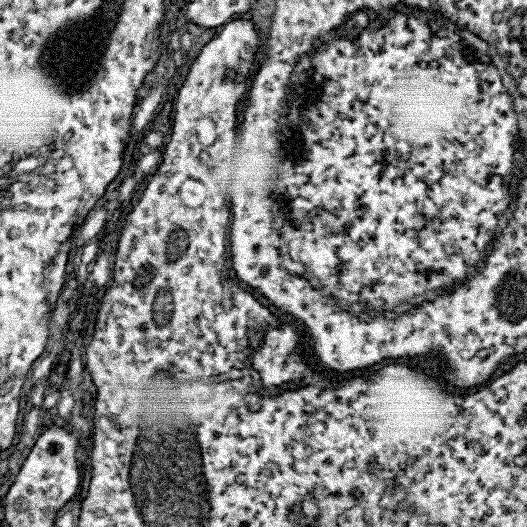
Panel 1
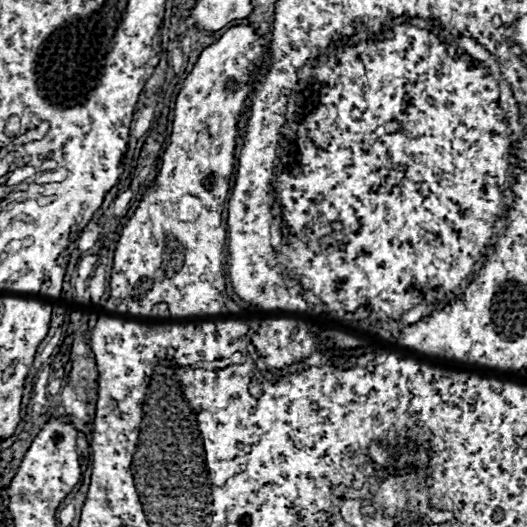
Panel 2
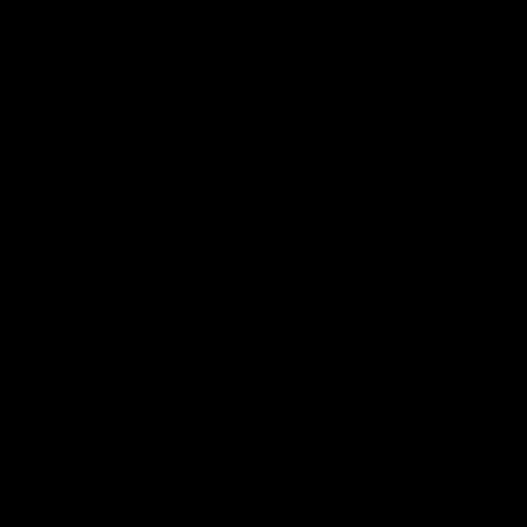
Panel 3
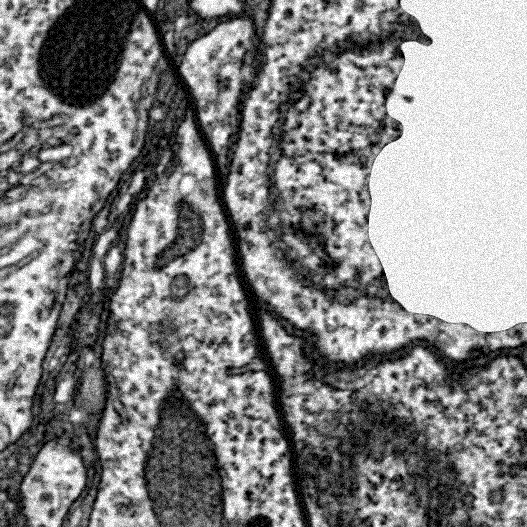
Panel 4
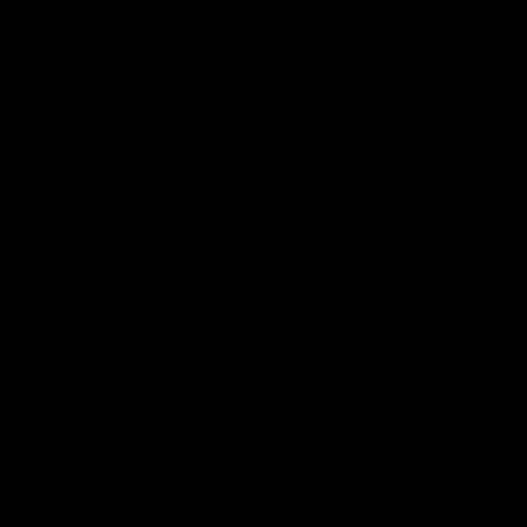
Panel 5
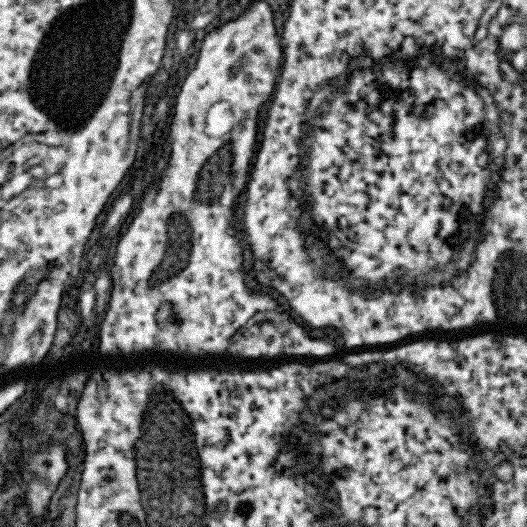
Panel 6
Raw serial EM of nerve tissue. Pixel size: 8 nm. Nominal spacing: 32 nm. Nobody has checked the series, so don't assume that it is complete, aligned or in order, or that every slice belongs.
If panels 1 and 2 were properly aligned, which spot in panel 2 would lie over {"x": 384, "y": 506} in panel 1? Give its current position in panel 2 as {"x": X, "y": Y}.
{"x": 386, "y": 495}

